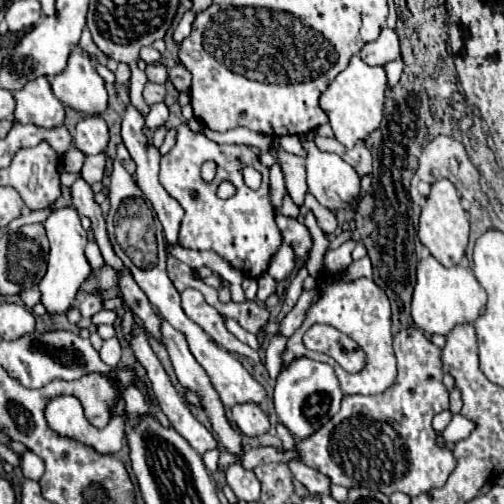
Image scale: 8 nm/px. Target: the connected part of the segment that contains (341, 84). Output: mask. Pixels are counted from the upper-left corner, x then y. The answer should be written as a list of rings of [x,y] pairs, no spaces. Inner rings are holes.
[[[353,55],[349,67],[331,81],[331,85],[319,99],[321,109],[329,117],[335,139],[341,145],[353,147],[355,143],[363,141],[369,133],[373,133],[379,127],[379,123],[383,119],[383,105],[385,105],[387,91],[389,91],[389,87],[387,87],[385,67],[367,65],[359,55]]]

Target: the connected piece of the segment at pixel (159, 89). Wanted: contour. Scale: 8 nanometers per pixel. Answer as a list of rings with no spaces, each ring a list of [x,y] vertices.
[[[147,83],[147,85],[145,85],[145,91],[143,91],[143,97],[145,97],[147,105],[155,105],[155,103],[163,101],[163,97],[165,97],[165,85]]]

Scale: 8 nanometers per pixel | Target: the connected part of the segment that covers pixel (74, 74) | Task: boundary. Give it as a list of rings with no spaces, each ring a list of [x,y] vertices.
[[[71,51],[67,69],[49,79],[55,97],[81,113],[95,115],[107,107],[107,91],[103,79],[97,75],[93,61],[79,53]]]

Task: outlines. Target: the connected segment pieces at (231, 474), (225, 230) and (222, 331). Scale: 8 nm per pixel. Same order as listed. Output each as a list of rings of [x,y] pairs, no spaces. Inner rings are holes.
[[[233,461],[225,469],[225,477],[227,477],[227,485],[233,489],[237,499],[247,501],[247,503],[259,499],[259,493],[261,493],[259,479],[255,477],[255,473],[251,469],[243,469],[243,465],[239,465],[239,461]]]
[[[179,125],[175,147],[161,159],[159,181],[163,189],[185,209],[179,229],[179,245],[187,249],[215,251],[231,267],[239,269],[251,279],[259,279],[267,271],[271,257],[283,243],[283,237],[275,225],[275,209],[269,197],[269,169],[259,163],[257,155],[247,145],[219,145],[205,135],[189,131],[187,125]],[[205,161],[217,163],[217,173],[211,185],[205,185],[201,179],[201,165]],[[245,167],[255,167],[263,175],[259,189],[253,191],[243,183]],[[223,181],[237,187],[237,193],[229,199],[217,197],[217,187]]]
[[[185,289],[181,293],[181,307],[187,313],[187,317],[197,323],[205,333],[209,333],[213,337],[213,341],[217,345],[221,345],[223,349],[227,349],[229,353],[239,353],[245,357],[253,357],[257,359],[257,351],[249,349],[247,345],[243,345],[235,335],[231,335],[225,327],[223,317],[219,315],[217,309],[213,309],[211,305],[205,303],[203,295],[195,289]]]

